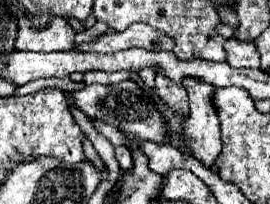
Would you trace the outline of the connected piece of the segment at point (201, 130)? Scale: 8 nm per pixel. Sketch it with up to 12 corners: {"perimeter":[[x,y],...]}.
{"perimeter":[[185,78],[185,146],[211,168],[221,152],[215,88]]}

